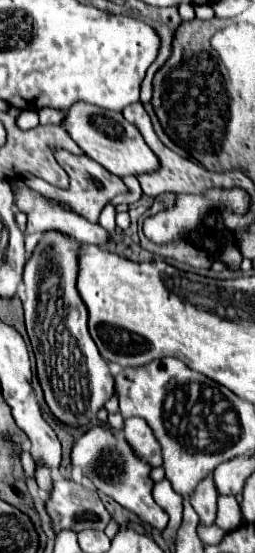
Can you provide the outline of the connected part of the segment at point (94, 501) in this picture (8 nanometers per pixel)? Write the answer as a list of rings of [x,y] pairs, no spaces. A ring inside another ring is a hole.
[[[62,477],[52,481],[52,491],[44,505],[56,535],[64,529],[76,533],[84,529],[104,529],[110,521],[110,515],[96,491]]]

